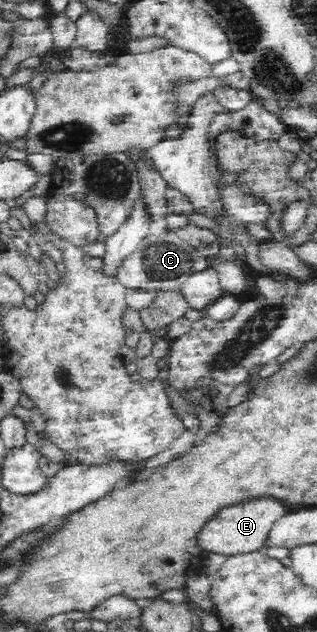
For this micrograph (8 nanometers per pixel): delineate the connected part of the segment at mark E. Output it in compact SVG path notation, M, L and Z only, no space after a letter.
M263 497L253 501L243 501L233 507L225 507L203 526L199 532L197 542L206 553L220 553L226 556L266 551L269 541L269 531L274 527L275 521L279 521L283 515L287 515L287 507L281 500Z

